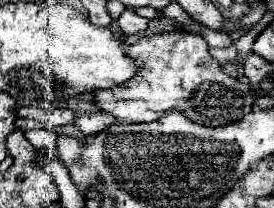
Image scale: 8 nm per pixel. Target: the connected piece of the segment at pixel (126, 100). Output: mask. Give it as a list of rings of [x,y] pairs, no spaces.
[[[184,29],[148,35],[126,45],[126,55],[138,63],[132,87],[94,91],[92,99],[102,113],[108,113],[122,123],[150,123],[158,121],[166,111],[178,111],[194,123],[222,127],[252,111],[254,99],[250,87],[222,71],[220,63],[210,55],[208,43],[202,35]]]

